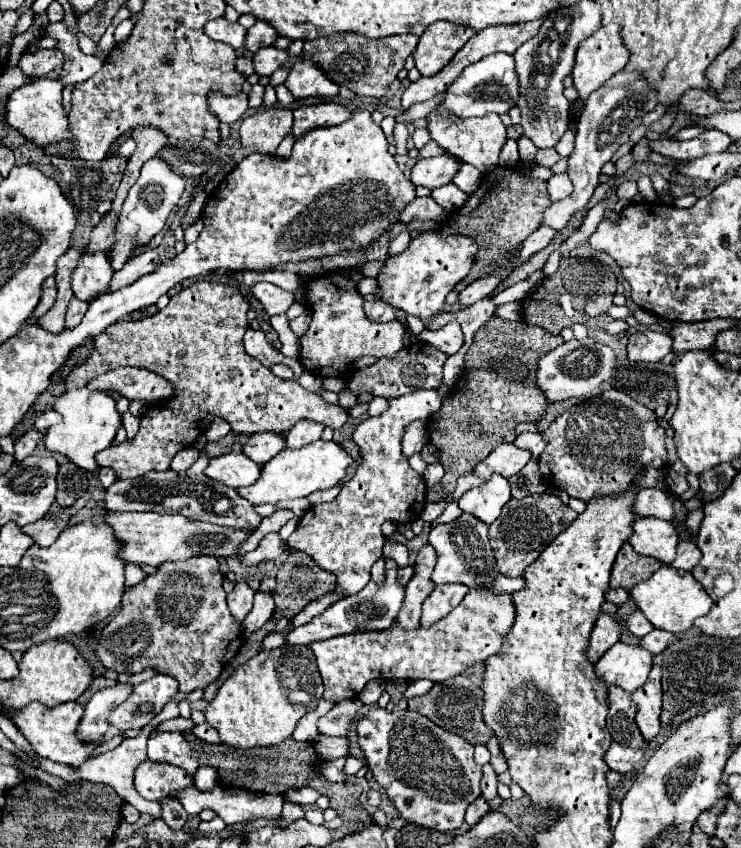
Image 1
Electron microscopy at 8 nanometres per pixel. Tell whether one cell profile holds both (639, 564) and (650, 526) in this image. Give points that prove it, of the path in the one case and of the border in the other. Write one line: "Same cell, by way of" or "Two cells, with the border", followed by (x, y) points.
Two cells, with the border (628, 541), (632, 544), (633, 550), (637, 551), (637, 554), (647, 555), (659, 559), (663, 564)

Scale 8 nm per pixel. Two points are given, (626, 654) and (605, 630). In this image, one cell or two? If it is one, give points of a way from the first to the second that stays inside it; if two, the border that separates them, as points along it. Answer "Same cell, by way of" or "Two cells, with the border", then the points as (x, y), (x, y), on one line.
Two cells, with the border (595, 664), (612, 645), (621, 640)

